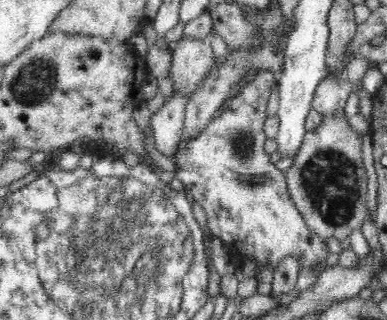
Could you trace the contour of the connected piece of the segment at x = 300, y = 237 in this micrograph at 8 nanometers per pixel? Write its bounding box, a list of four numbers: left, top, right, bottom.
[172,70,326,270]

